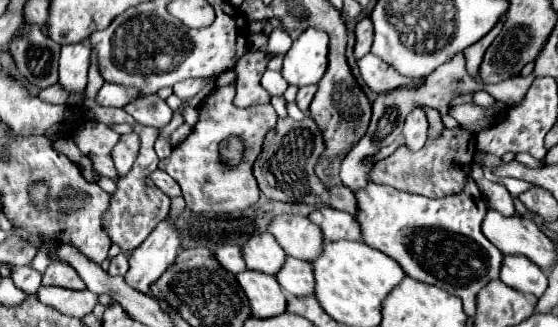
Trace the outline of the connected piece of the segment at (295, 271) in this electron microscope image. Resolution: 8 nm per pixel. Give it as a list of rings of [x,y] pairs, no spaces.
[[[287,256],[281,270],[275,274],[277,282],[283,290],[295,296],[311,296],[313,294],[313,270],[309,262]]]

